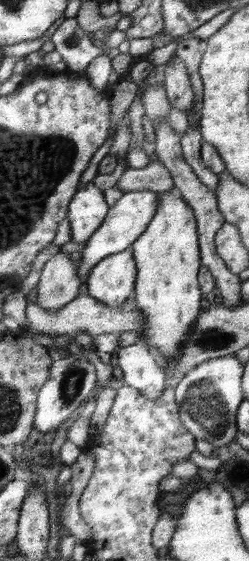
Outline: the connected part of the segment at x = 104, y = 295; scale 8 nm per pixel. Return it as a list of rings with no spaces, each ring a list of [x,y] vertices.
[[[132,250],[109,255],[90,270],[85,283],[88,294],[107,306],[121,306],[134,291],[136,277],[135,255]]]

